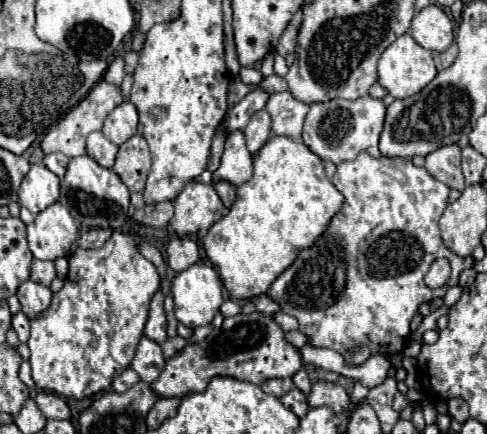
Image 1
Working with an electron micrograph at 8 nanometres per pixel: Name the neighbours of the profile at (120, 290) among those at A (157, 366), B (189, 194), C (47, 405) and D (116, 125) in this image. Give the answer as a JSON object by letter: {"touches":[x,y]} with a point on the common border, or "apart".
{"A":{"touches":[135,351]},"B":"apart","C":{"touches":[52,392]},"D":"apart"}

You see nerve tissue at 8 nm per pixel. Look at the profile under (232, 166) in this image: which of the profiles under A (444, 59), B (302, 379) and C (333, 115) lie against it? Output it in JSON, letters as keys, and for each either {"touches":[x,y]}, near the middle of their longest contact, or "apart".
{"A":"apart","B":"apart","C":"apart"}

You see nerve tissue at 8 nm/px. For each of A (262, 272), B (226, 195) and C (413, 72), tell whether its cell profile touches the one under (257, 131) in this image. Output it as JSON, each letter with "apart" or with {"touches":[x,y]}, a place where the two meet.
{"A":{"touches":[263,144]},"B":"apart","C":"apart"}

